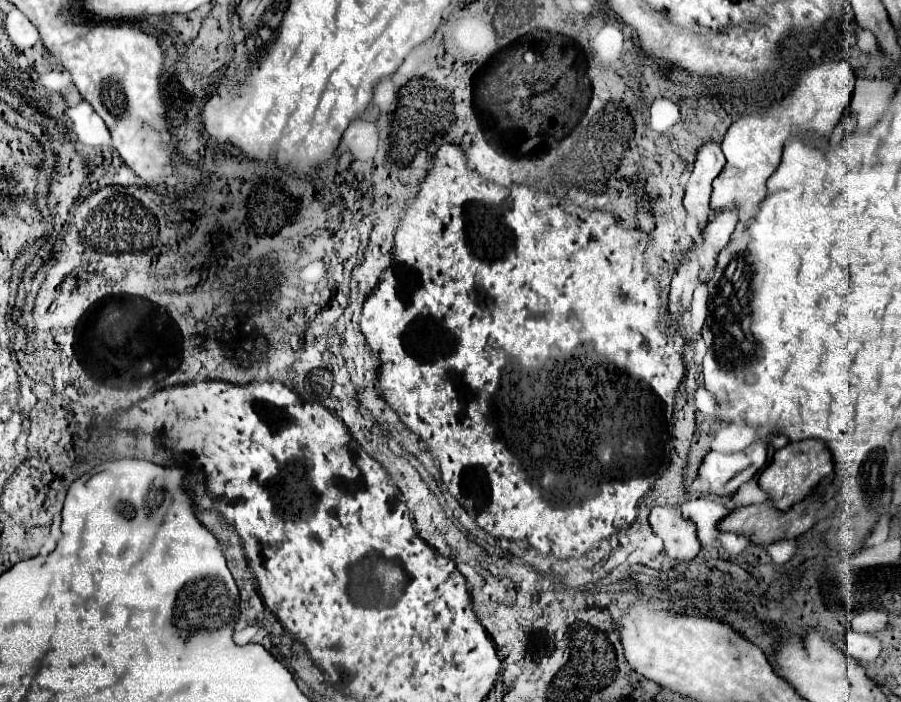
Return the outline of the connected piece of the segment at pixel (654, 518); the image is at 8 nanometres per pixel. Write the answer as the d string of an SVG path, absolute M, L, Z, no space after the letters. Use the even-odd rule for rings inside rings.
M655 505L649 513L649 523L653 531L663 539L665 553L679 561L691 561L701 543L695 533L695 523L685 519L677 507Z

